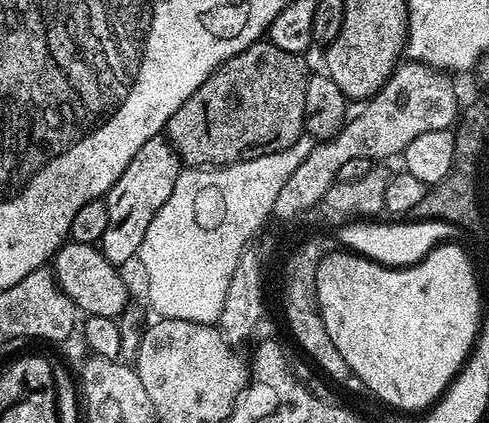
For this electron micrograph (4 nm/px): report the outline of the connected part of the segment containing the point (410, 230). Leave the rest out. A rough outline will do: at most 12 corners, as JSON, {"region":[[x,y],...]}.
{"region":[[436,220],[352,221],[337,243],[384,267],[416,264],[457,239]]}

